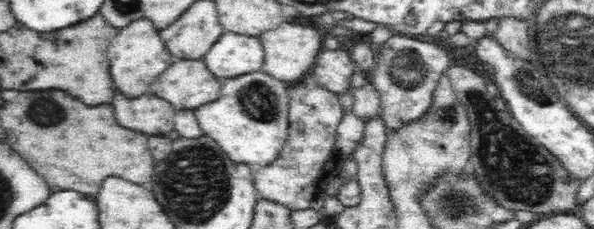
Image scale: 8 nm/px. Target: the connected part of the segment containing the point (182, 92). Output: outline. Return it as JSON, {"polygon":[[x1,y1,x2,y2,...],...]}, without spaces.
{"polygon":[[176,60,151,84,150,92,152,96,156,95,170,103,176,111,196,111,197,108,218,100,221,95,221,80,210,74,202,60]]}

